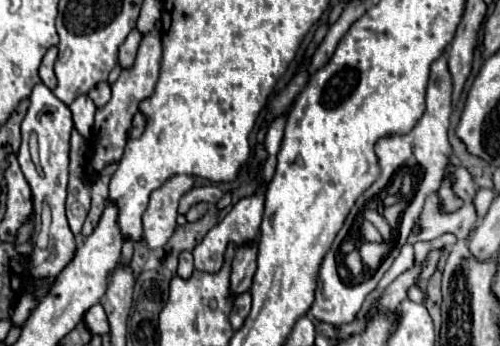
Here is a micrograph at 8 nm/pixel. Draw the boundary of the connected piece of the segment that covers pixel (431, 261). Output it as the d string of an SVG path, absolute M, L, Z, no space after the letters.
M433 251L433 253L429 253L427 265L425 265L423 273L421 273L421 285L425 285L427 279L433 275L433 271L435 271L435 267L437 267L437 261L439 261L439 255L441 255L441 251Z

